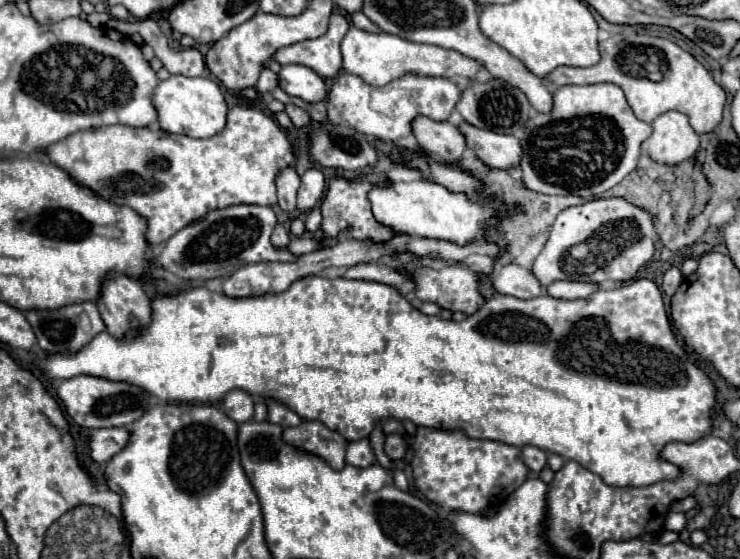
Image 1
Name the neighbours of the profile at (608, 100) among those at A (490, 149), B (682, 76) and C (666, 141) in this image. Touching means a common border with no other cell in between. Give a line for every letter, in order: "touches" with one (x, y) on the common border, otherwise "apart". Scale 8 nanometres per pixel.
A: touches (521, 151)
B: touches (625, 98)
C: touches (649, 134)

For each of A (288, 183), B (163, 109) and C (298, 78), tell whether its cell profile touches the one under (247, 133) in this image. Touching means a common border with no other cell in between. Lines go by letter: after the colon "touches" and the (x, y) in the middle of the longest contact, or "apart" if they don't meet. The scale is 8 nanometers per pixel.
A: touches (275, 184)
B: touches (190, 135)
C: apart

